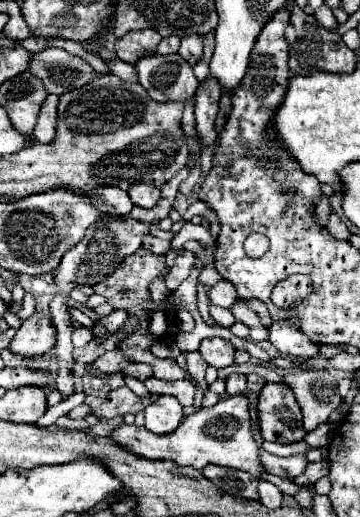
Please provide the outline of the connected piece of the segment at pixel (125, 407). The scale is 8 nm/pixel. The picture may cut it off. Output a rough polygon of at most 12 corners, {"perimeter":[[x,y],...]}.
{"perimeter":[[127,386],[109,392],[93,414],[97,418],[137,414],[153,402]]}

